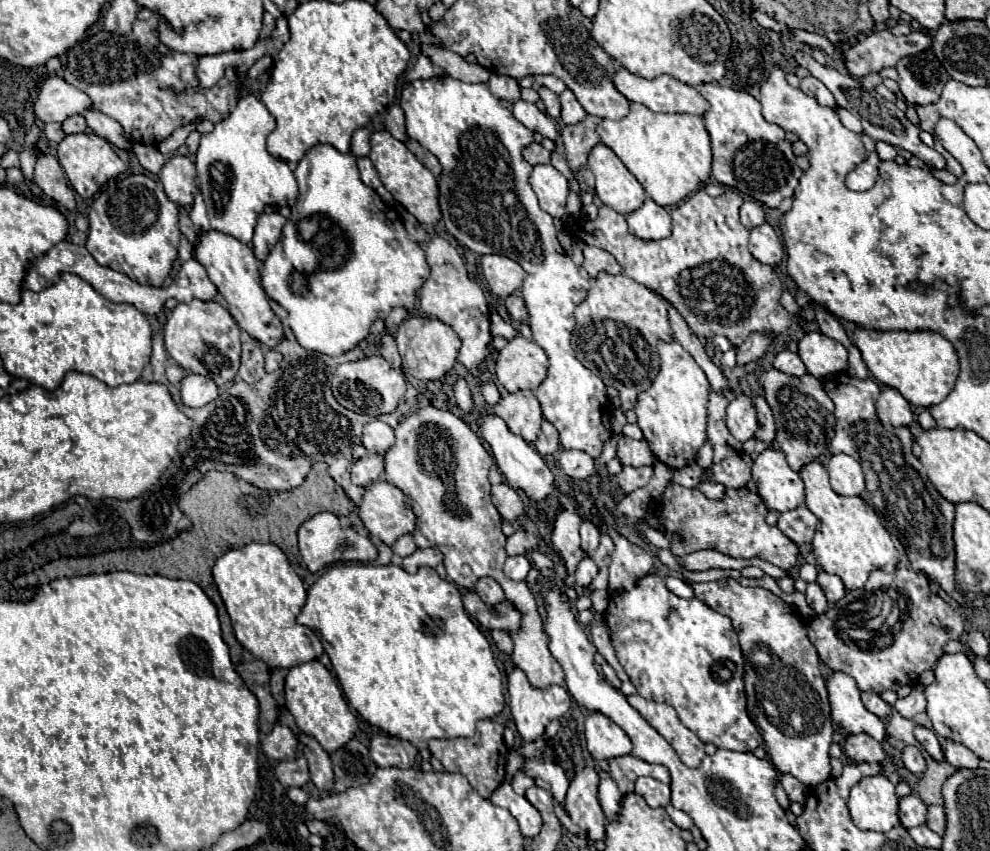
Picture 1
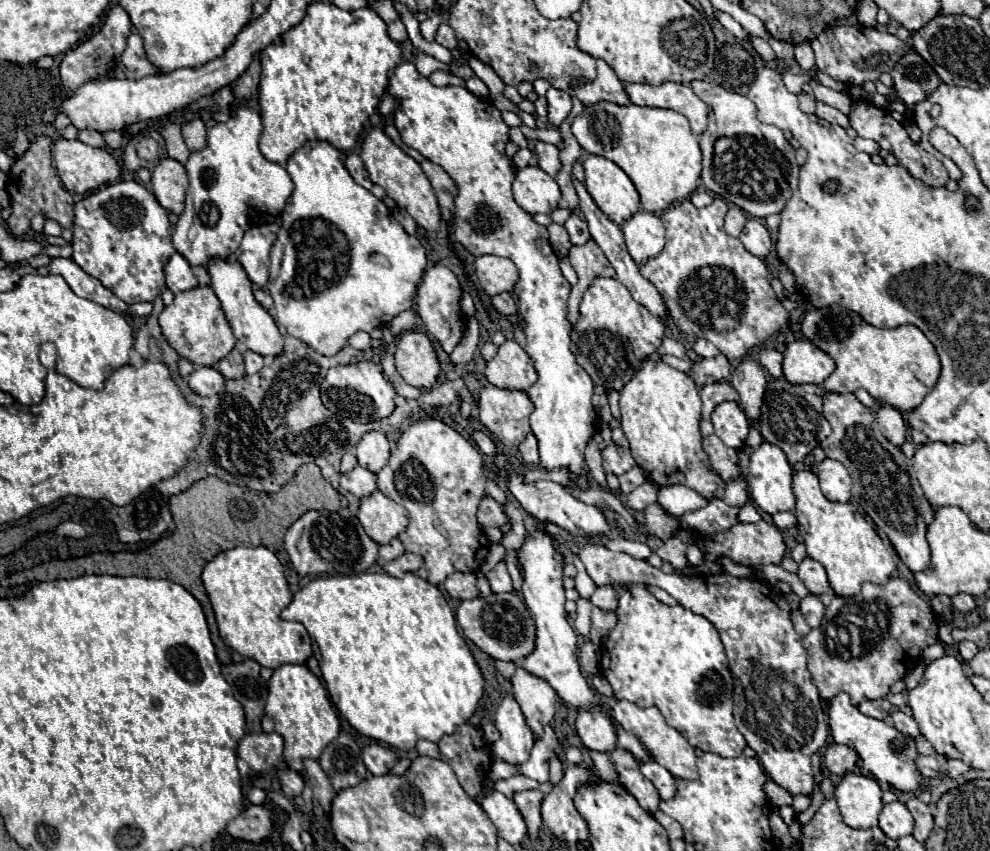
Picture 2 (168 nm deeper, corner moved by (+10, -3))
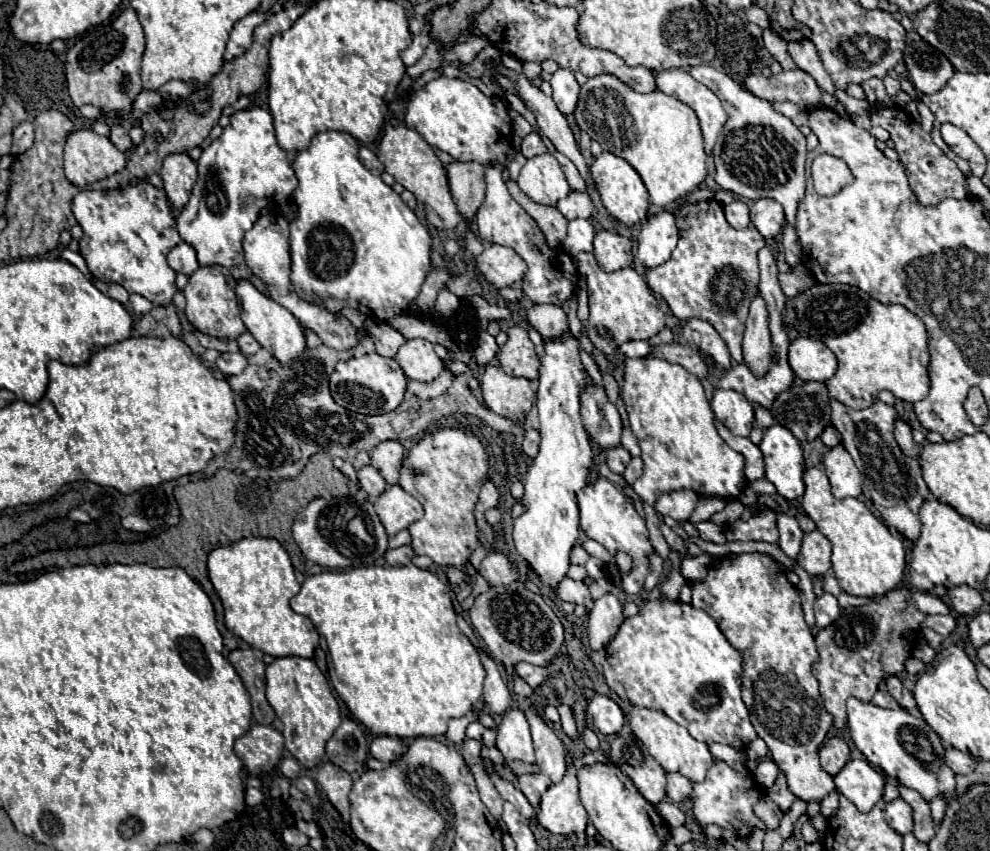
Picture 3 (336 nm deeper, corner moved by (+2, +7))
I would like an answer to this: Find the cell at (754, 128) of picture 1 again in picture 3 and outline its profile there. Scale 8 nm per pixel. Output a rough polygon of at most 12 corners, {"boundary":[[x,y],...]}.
{"boundary":[[709,64],[689,70],[729,120],[715,182],[775,198],[795,226],[805,136]]}

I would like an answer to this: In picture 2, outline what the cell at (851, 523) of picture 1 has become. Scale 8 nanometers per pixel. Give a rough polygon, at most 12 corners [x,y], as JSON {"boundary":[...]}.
{"boundary":[[795,472],[799,532],[837,596],[883,584],[895,562],[851,502]]}

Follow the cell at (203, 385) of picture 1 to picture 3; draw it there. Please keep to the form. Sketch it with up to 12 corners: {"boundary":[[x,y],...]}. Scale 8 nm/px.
{"boundary":[[243,352],[221,354],[215,368],[223,376],[241,374],[249,360]]}

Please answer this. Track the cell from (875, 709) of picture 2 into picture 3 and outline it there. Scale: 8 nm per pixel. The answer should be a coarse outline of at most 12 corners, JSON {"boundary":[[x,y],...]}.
{"boundary":[[879,690],[873,700],[881,708],[899,708],[897,700]]}

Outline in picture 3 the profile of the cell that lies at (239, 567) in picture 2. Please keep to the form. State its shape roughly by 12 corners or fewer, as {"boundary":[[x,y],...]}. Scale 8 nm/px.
{"boundary":[[275,538],[209,554],[227,628],[271,656],[313,658],[319,634]]}

